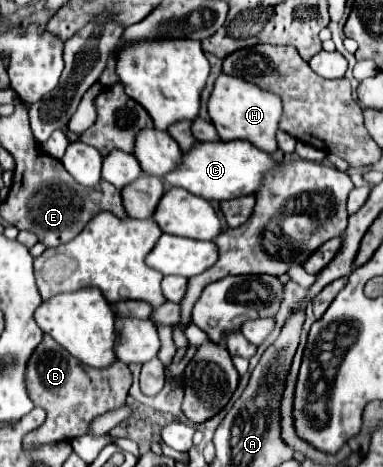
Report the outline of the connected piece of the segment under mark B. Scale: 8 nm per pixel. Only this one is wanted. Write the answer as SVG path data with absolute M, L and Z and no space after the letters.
M43 335L39 347L35 347L31 355L31 361L27 361L25 385L31 401L37 407L43 407L47 413L45 423L39 429L27 433L23 439L23 447L31 451L39 445L71 441L87 433L93 417L121 409L131 387L131 371L121 361L117 361L107 371L95 371L91 367L85 367L73 355L63 351L63 347L59 347L59 343L55 343L49 335Z

